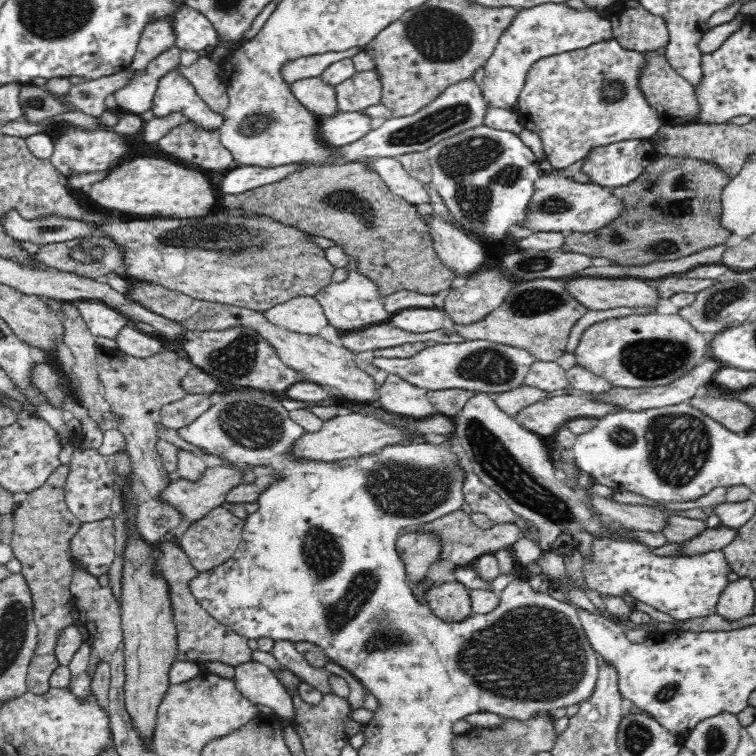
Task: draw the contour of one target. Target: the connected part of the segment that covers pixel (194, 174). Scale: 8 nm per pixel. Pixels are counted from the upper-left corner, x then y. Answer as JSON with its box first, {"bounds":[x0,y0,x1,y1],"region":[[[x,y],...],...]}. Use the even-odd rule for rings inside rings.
{"bounds":[90,158,218,218],"region":[[[136,158],[107,173],[104,180],[92,184],[90,198],[108,210],[120,210],[150,218],[198,218],[214,210],[218,196],[210,180],[192,168],[162,160],[162,158]],[[166,206],[166,212],[160,212]]]}

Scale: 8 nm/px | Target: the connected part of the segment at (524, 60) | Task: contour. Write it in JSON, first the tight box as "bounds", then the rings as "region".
{"bounds":[482,3,612,110],"region":[[[549,3],[521,10],[500,36],[496,50],[484,64],[482,94],[493,107],[516,110],[516,101],[530,66],[539,58],[612,40],[612,22],[600,11],[578,11],[565,3]]]}

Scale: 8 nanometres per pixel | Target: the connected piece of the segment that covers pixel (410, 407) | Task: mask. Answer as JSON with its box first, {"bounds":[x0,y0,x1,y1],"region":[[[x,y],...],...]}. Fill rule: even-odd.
{"bounds":[377,375,440,419],"region":[[[390,375],[381,386],[377,405],[388,413],[414,419],[428,419],[440,414],[430,402],[426,389],[417,388],[398,376]]]}

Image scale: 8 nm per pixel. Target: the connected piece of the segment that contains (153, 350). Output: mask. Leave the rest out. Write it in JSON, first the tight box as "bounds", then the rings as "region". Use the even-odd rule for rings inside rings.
{"bounds":[116,325,164,359],"region":[[[133,325],[122,328],[122,332],[116,336],[118,347],[129,356],[136,356],[138,359],[146,359],[150,356],[160,355],[164,349],[164,342],[159,336],[143,333],[135,329]]]}

